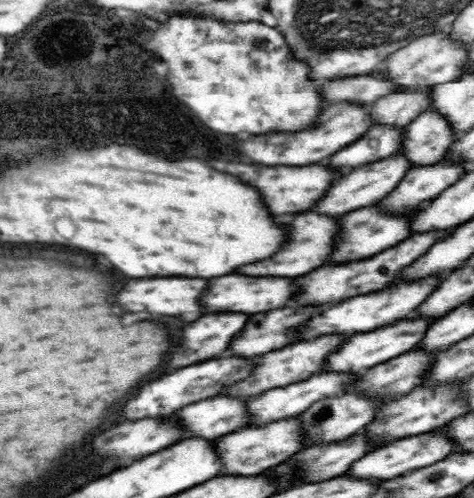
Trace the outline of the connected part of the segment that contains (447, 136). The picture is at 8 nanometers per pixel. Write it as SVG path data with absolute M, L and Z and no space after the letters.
M433 108L421 112L414 122L400 131L402 152L413 166L430 166L440 162L447 148L457 136L451 130L447 118Z

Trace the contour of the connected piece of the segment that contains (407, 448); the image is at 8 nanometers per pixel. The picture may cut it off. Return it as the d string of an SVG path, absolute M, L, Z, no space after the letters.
M435 429L431 432L424 432L416 436L396 440L378 449L374 449L372 452L356 460L356 462L353 462L350 465L350 470L344 476L360 478L360 480L370 480L370 478L376 478L376 481L390 480L391 478L405 475L414 469L430 466L446 458L452 452L455 452L452 441L443 434L443 430Z

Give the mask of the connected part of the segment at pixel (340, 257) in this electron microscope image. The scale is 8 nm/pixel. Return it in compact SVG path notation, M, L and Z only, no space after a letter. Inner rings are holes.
M362 208L362 210L354 210L344 214L338 224L338 236L336 236L336 244L334 244L334 252L330 256L330 264L342 264L342 262L352 262L352 260L364 260L370 258L398 242L402 242L404 238L410 236L410 224L408 224L410 216L390 216L386 212L380 212L378 208Z

